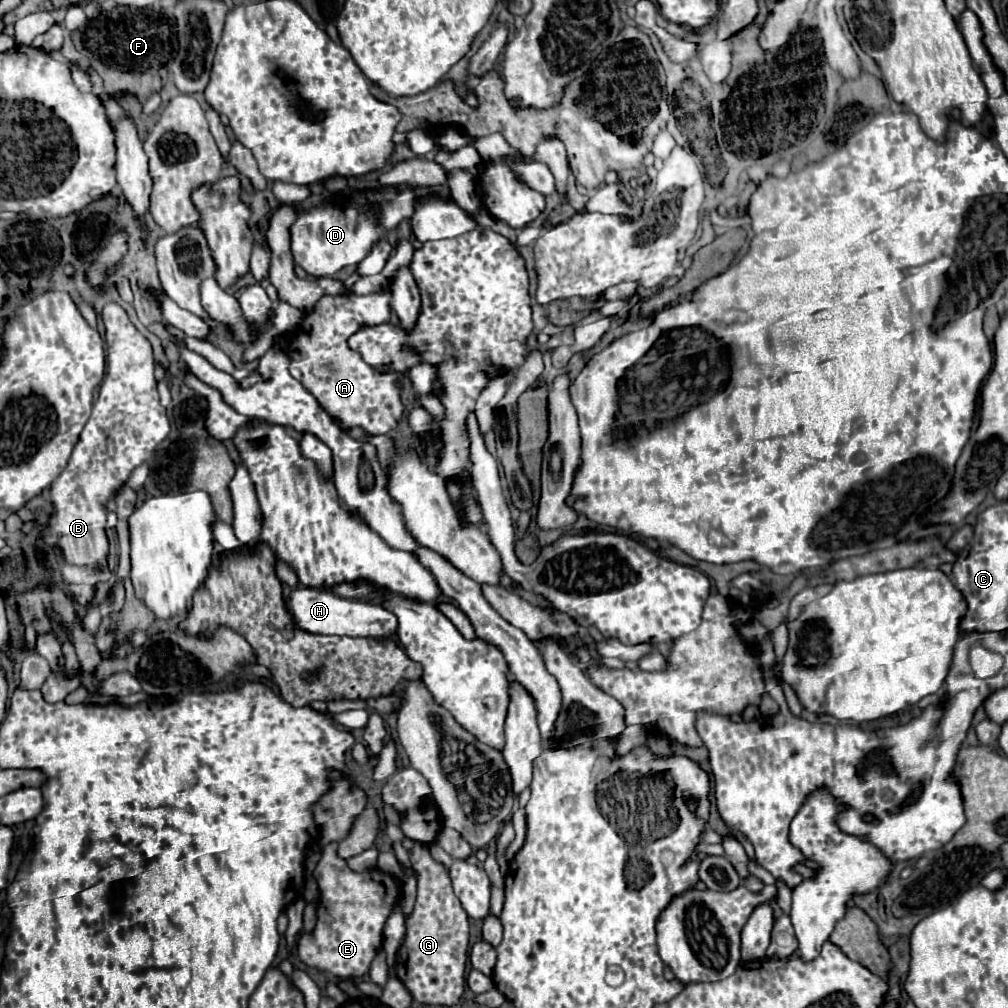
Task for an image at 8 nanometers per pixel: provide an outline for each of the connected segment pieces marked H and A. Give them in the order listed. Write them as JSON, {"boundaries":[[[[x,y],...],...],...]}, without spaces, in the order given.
{"boundaries":[[[[295,589],[291,593],[287,609],[293,615],[295,623],[309,633],[347,637],[391,637],[397,631],[397,617],[381,605],[337,597],[333,591],[325,589]]],[[[353,293],[341,297],[321,297],[313,311],[299,323],[285,349],[291,357],[291,375],[311,391],[311,395],[331,417],[341,421],[343,429],[361,425],[367,433],[381,435],[389,433],[405,415],[399,375],[395,371],[379,373],[347,345],[347,339],[361,325],[379,325],[391,321],[389,301],[389,293],[373,293],[363,297]]]]}

